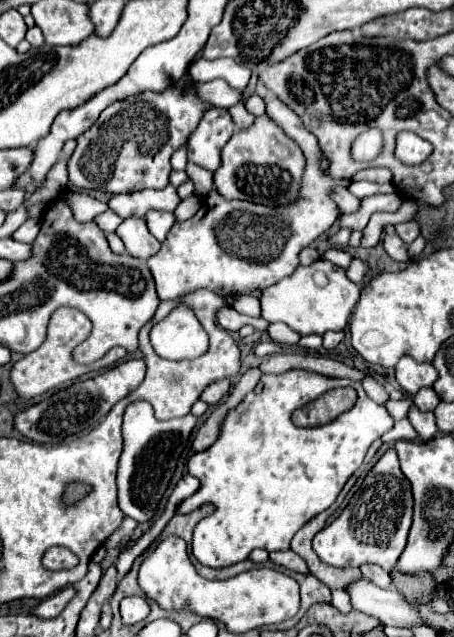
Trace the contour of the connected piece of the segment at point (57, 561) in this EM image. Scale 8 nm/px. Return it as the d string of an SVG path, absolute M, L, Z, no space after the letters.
M51 547L45 557L43 557L43 565L47 569L71 569L79 563L79 559L69 553L65 547Z

